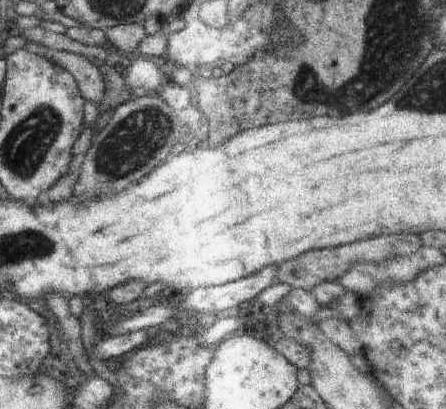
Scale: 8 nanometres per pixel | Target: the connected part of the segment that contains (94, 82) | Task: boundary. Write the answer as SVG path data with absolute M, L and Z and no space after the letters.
M52 50L51 55L49 61L67 70L75 79L84 101L94 102L96 106L100 106L107 91L103 81L104 69L96 67L87 58L78 54Z

